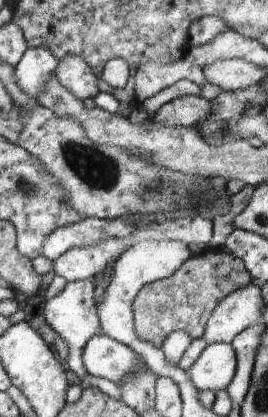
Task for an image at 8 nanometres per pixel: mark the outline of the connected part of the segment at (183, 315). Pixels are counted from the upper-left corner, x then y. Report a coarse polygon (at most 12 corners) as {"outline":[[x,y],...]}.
{"outline":[[210,248],[133,300],[137,339],[199,339],[213,309],[252,283]]}

